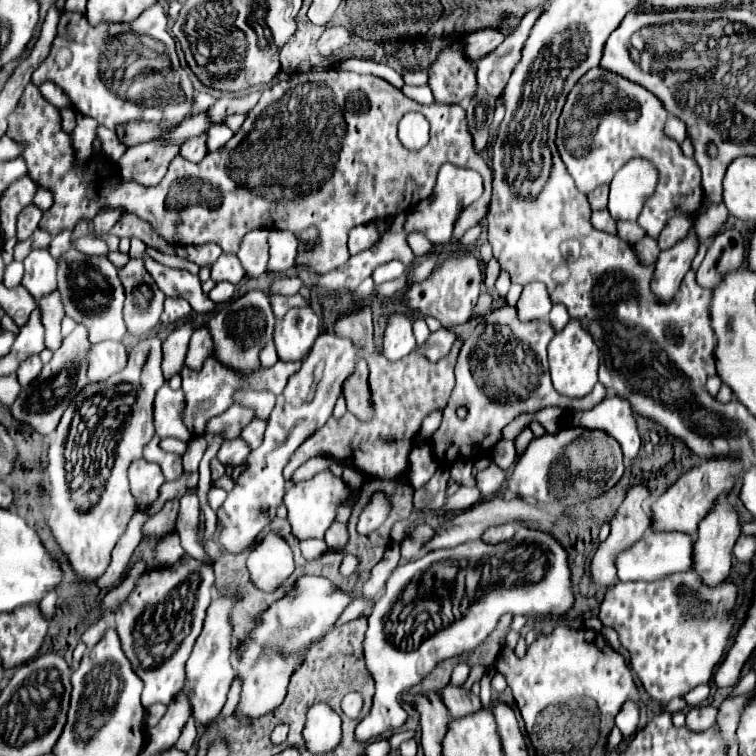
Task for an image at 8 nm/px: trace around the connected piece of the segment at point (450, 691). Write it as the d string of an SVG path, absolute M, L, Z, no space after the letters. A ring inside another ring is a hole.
M444 686L442 688L442 702L446 704L446 708L450 710L450 716L460 718L464 714L472 714L476 710L480 710L480 700L476 694L472 694L470 690L466 690L464 686Z

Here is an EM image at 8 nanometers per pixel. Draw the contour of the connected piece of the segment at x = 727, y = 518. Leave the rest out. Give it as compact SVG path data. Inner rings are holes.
M724 498L716 502L712 512L700 522L698 536L694 540L694 572L702 578L702 582L710 588L722 584L730 574L730 560L732 560L732 548L736 538L740 536L740 524L738 514L734 512L732 504Z

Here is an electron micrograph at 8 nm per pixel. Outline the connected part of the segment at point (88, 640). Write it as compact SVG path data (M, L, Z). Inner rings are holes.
M96 622L94 626L90 626L90 628L84 632L84 636L82 636L84 644L86 644L86 646L94 646L94 644L100 640L100 636L104 634L104 628L106 628L106 624L102 624L102 622Z

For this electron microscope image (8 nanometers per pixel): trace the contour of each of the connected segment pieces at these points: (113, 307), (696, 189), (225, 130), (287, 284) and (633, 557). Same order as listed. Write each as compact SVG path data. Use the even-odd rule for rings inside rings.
M78 252L78 272L60 272L60 296L62 294L90 294L90 298L66 298L64 316L76 324L86 326L88 342L96 344L102 340L122 340L122 302L124 288L118 278L118 270L106 256L84 256Z
M592 68L576 82L574 90L570 90L556 132L560 158L574 178L576 188L584 194L592 192L600 184L610 184L614 174L630 158L646 158L658 166L658 184L653 198L649 199L653 199L653 212L649 213L649 207L644 206L637 219L646 234L654 240L672 216L684 214L694 220L704 196L700 184L700 166L692 158L686 158L680 146L662 132L666 118L668 112L652 92L612 72ZM604 88L614 88L610 102L606 102Z
M224 124L212 126L212 128L208 130L208 150L212 152L212 150L222 148L222 146L232 138L232 134L234 134L234 132L232 132L228 126L224 126Z
M278 278L278 280L274 280L270 284L268 294L272 294L272 296L278 296L278 294L292 296L292 294L296 294L300 290L300 286L302 286L300 278Z
M648 530L630 550L624 550L614 558L616 574L620 580L660 580L674 572L686 572L692 568L692 538L682 532L656 532Z

